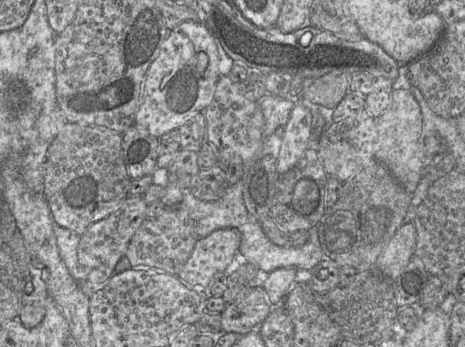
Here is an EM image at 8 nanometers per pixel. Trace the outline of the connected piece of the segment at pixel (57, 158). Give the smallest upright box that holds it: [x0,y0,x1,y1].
[44,122,131,235]

